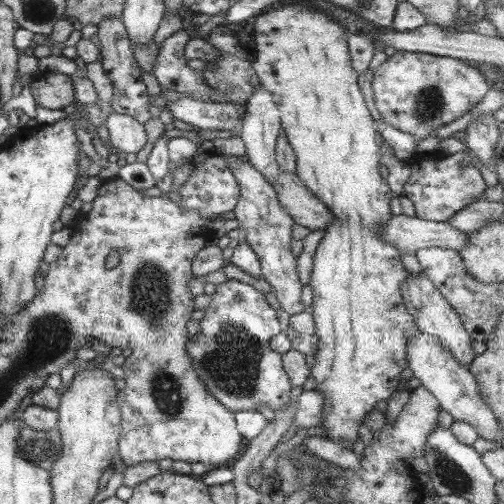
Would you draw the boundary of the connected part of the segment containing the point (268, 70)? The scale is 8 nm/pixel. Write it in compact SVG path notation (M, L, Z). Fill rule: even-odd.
M293 4L290 6L282 6L279 7L276 10L272 10L269 8L269 11L265 11L261 14L259 14L257 17L257 20L254 21L253 28L254 28L254 42L255 42L255 48L257 50L257 53L255 54L255 72L258 73L259 77L259 84L264 89L267 89L271 93L271 95L274 96L274 99L278 103L278 108L281 110L281 127L282 127L282 134L285 135L285 139L287 139L287 143L291 145L291 148L293 149L293 154L295 155L295 174L301 179L301 182L307 186L308 189L312 193L314 193L315 196L318 197L318 200L322 202L323 205L326 205L326 210L330 210L330 214L334 217L334 220L332 220L331 223L326 224L326 228L324 228L324 234L321 238L321 241L318 243L318 246L315 248L315 253L313 255L313 261L312 261L312 268L310 273L310 280L308 283L309 289L311 289L311 294L313 294L313 298L311 301L311 314L314 320L314 335L317 340L317 352L314 353L314 363L311 365L310 375L311 378L315 381L315 387L314 390L317 390L321 396L323 396L323 417L321 417L321 428L323 428L323 432L325 432L325 437L329 440L333 440L333 442L343 442L343 444L347 444L347 448L352 448L352 443L357 440L358 437L358 430L359 426L361 426L363 422L363 416L371 410L371 408L375 407L374 405L379 402L379 400L385 400L387 401L387 398L397 390L397 386L399 386L399 382L397 380L401 380L401 376L399 376L399 372L401 370L405 370L407 368L407 364L409 361L407 360L407 352L406 352L406 343L412 338L417 337L420 334L420 330L418 329L417 325L415 324L414 316L411 316L410 313L407 312L406 305L403 304L402 299L402 293L401 293L401 286L402 283L407 279L407 276L409 275L404 266L401 263L401 260L399 259L400 253L397 249L394 248L393 245L387 244L385 241L382 240L382 238L379 238L379 232L382 228L382 224L384 224L387 220L390 220L392 218L390 208L389 208L389 201L393 199L394 195L392 192L389 192L389 188L387 188L387 184L383 182L383 178L381 178L381 174L377 172L377 166L380 166L379 160L381 160L381 155L379 155L379 148L377 148L377 144L375 144L375 130L373 130L373 120L371 120L371 116L369 116L369 112L367 112L367 108L365 108L365 102L363 102L363 98L361 98L361 94L359 94L359 88L357 88L357 72L354 70L354 66L352 65L352 61L350 58L350 52L349 52L349 30L345 28L344 26L337 23L336 20L333 20L331 16L328 14L325 14L323 12L313 11L310 10L310 8L307 8L303 6L303 4Z

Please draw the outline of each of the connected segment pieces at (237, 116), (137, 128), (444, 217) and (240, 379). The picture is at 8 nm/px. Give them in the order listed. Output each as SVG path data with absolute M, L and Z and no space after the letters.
M181 97L164 106L175 120L203 130L229 130L236 132L241 126L245 103L239 106L231 102L209 102Z
M111 112L104 122L110 145L117 151L133 154L143 148L147 140L145 131L134 117Z
M466 149L447 155L441 160L415 158L408 164L410 173L400 194L413 203L415 217L434 222L447 222L467 205L478 200L477 196L486 187L479 171L470 163L471 155Z
M227 280L215 288L211 302L203 309L203 317L198 321L200 330L192 336L186 352L194 362L194 370L215 400L220 401L231 412L254 410L257 406L267 406L272 411L284 408L290 402L291 383L282 367L282 356L269 349L269 340L281 333L275 312L265 304L263 294L247 284Z

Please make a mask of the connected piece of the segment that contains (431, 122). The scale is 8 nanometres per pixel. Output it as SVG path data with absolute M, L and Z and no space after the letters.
M396 51L375 67L372 74L373 102L381 121L411 134L416 143L461 118L490 89L477 68L455 58L421 52Z

